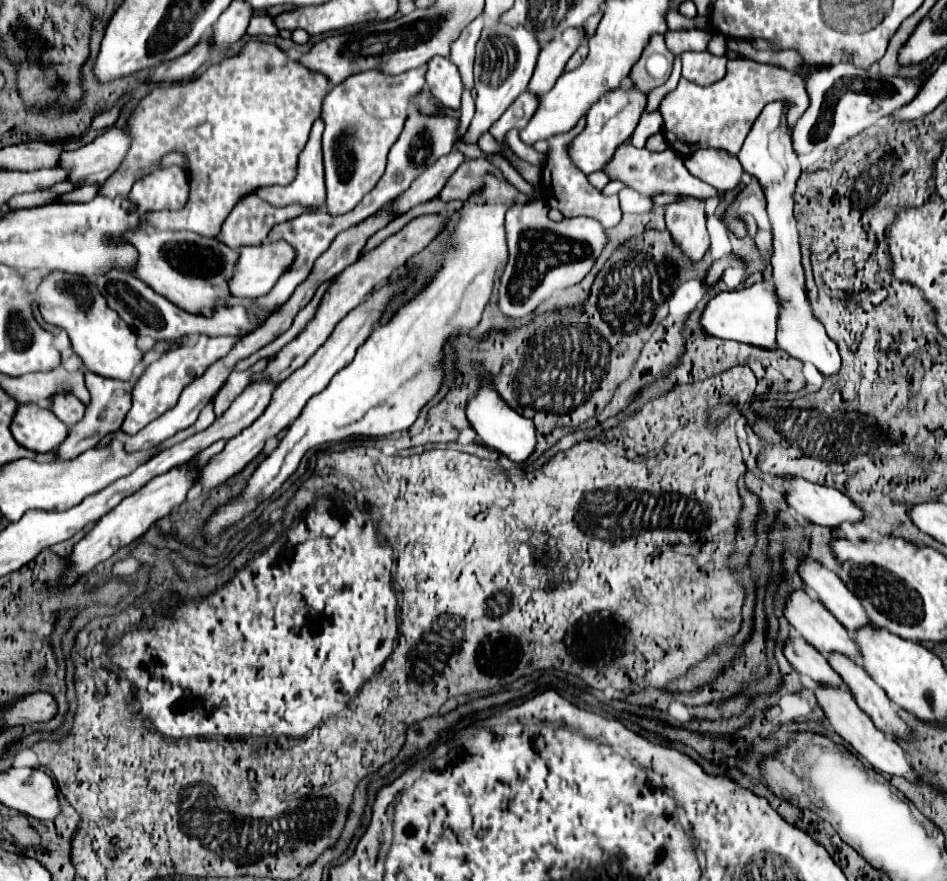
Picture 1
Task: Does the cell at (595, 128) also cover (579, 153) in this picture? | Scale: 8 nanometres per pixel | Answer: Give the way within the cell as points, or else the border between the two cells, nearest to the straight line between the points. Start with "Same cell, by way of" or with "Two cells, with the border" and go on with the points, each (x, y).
Same cell, by way of (587, 144)

